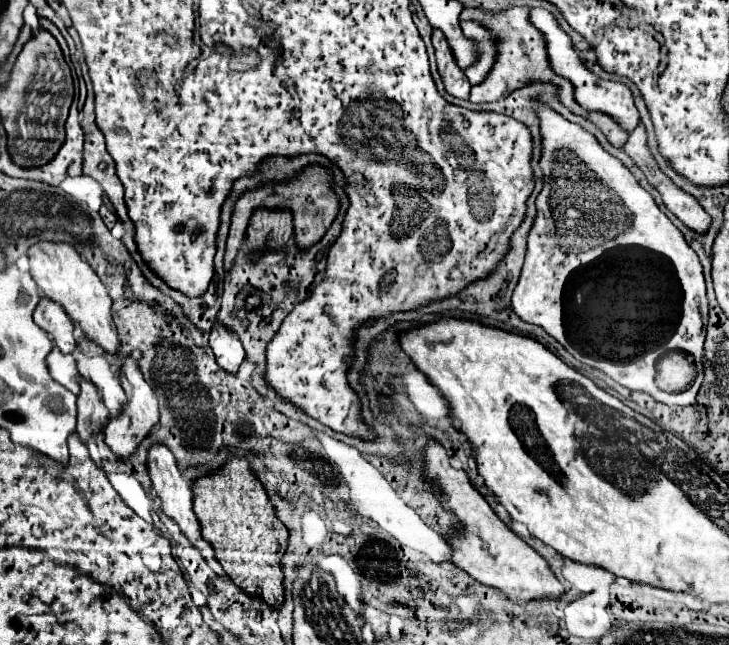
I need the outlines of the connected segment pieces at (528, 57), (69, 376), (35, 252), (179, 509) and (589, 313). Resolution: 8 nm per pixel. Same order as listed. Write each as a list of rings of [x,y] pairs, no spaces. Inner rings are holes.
[[[499,41],[499,55],[497,55],[497,61],[495,61],[495,67],[491,69],[489,73],[489,79],[485,79],[481,85],[475,85],[471,89],[471,103],[491,103],[491,101],[499,101],[507,95],[511,95],[515,89],[521,89],[529,83],[553,83],[557,87],[557,97],[559,101],[575,115],[581,115],[583,117],[583,111],[575,101],[573,101],[573,85],[569,85],[569,81],[557,77],[553,71],[547,69],[547,65],[543,61],[547,59],[541,59],[539,53],[543,51],[537,51],[533,47],[525,47],[517,41]]]
[[[53,345],[53,351],[47,357],[47,365],[49,365],[49,373],[55,377],[57,383],[67,387],[71,393],[79,395],[81,375],[77,373],[77,363],[75,363],[73,355],[63,355],[57,349],[57,345]]]
[[[39,241],[37,245],[29,247],[29,263],[31,277],[41,289],[43,297],[59,303],[69,319],[83,329],[83,335],[89,341],[97,343],[105,353],[117,353],[121,341],[111,319],[111,297],[107,297],[105,285],[101,285],[93,269],[89,269],[89,263],[83,261],[71,245],[53,245],[47,241]]]
[[[153,445],[151,451],[149,451],[149,463],[147,463],[147,467],[149,467],[151,481],[153,481],[153,491],[161,499],[161,511],[179,525],[181,533],[191,541],[193,547],[197,547],[201,551],[201,555],[207,561],[207,565],[221,577],[223,575],[223,567],[213,557],[213,547],[201,537],[201,527],[199,527],[199,521],[197,521],[197,517],[193,513],[193,491],[191,491],[191,483],[185,481],[185,477],[177,469],[177,463],[175,463],[173,453],[165,445]]]
[[[539,105],[537,115],[541,119],[541,169],[545,177],[543,191],[537,197],[537,219],[527,239],[523,273],[511,299],[515,315],[545,329],[577,361],[603,371],[623,387],[643,391],[669,407],[693,405],[703,381],[703,347],[709,317],[705,279],[697,253],[657,207],[651,193],[591,133],[569,123],[547,105]],[[673,349],[687,351],[697,363],[697,381],[681,393],[665,393],[655,385],[655,361]]]

